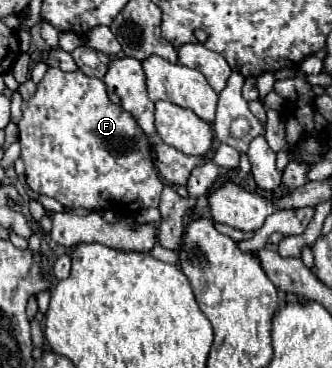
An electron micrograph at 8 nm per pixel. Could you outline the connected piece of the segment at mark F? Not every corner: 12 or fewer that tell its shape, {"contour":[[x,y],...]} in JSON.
{"contour":[[47,69],[23,101],[27,185],[63,207],[159,205],[135,117]]}

